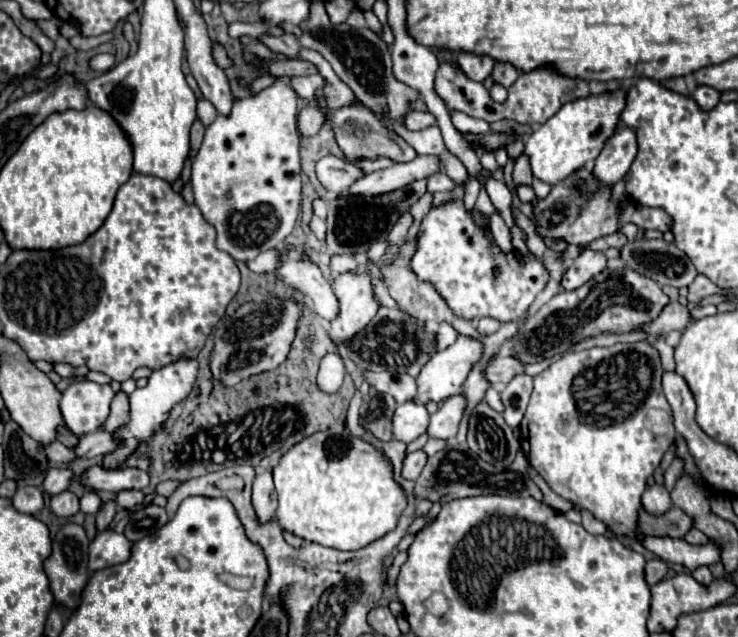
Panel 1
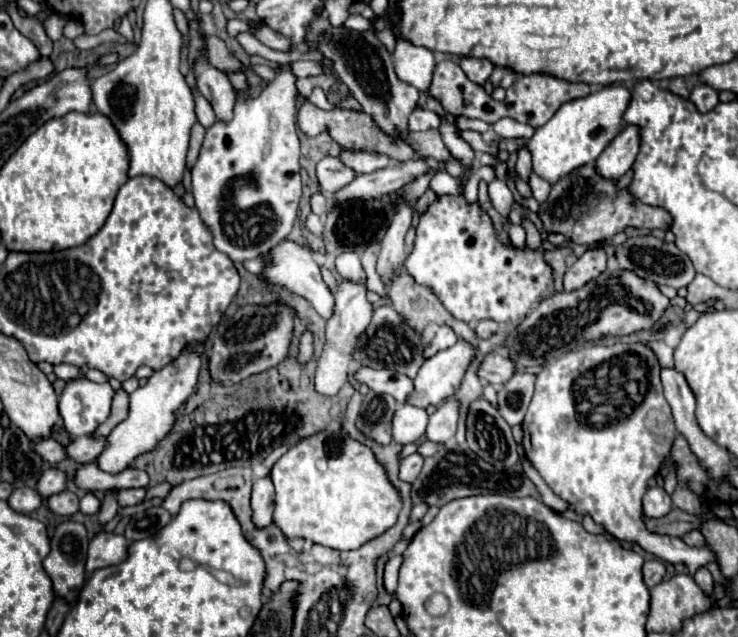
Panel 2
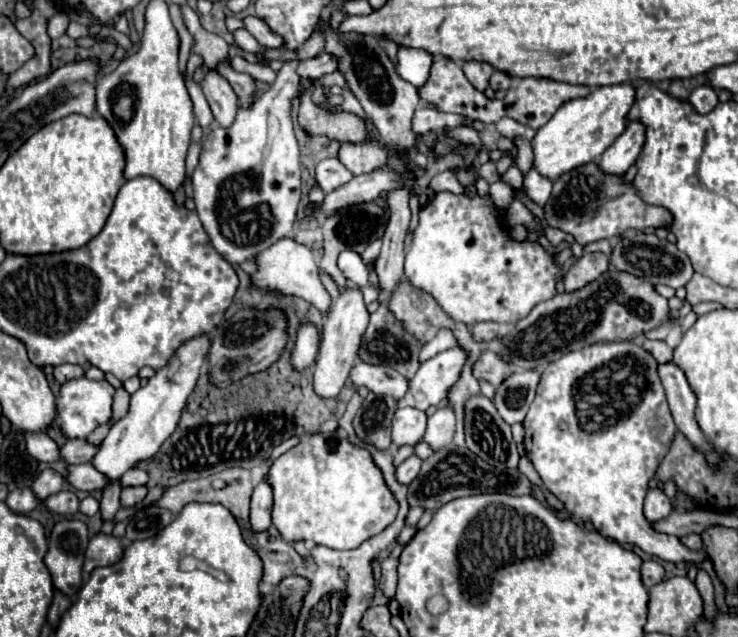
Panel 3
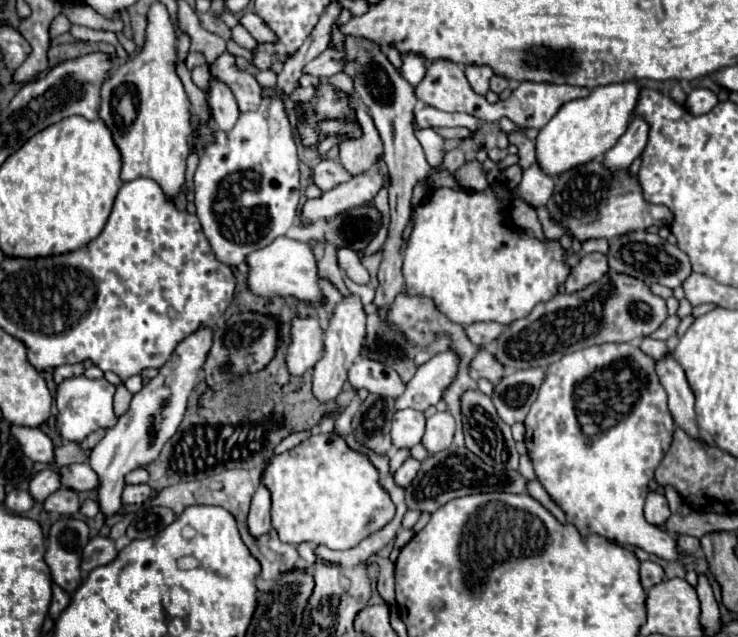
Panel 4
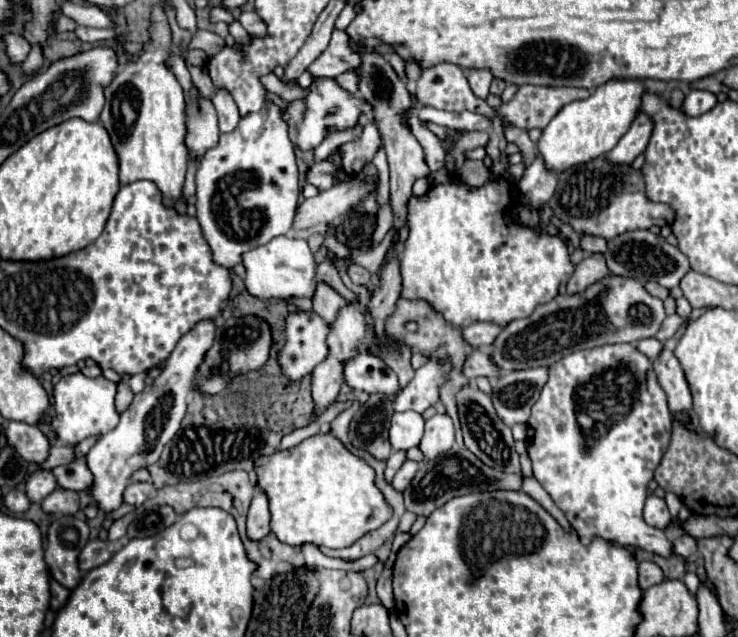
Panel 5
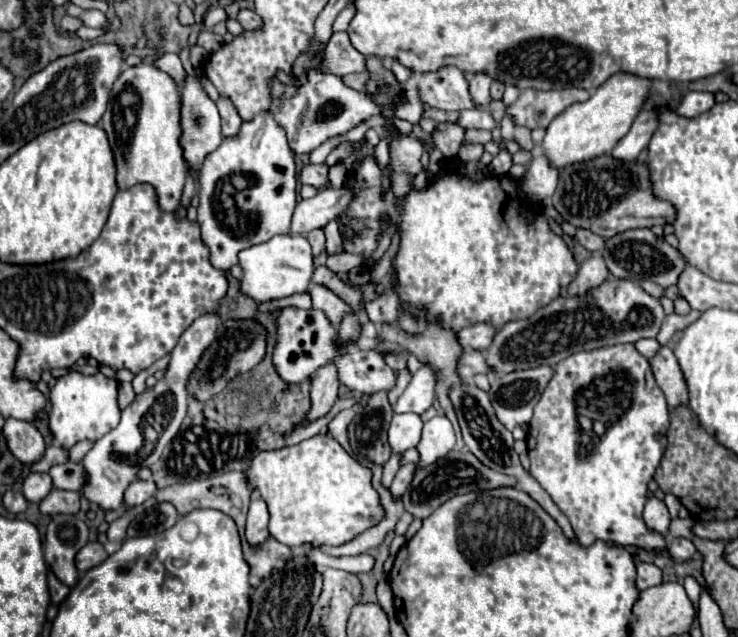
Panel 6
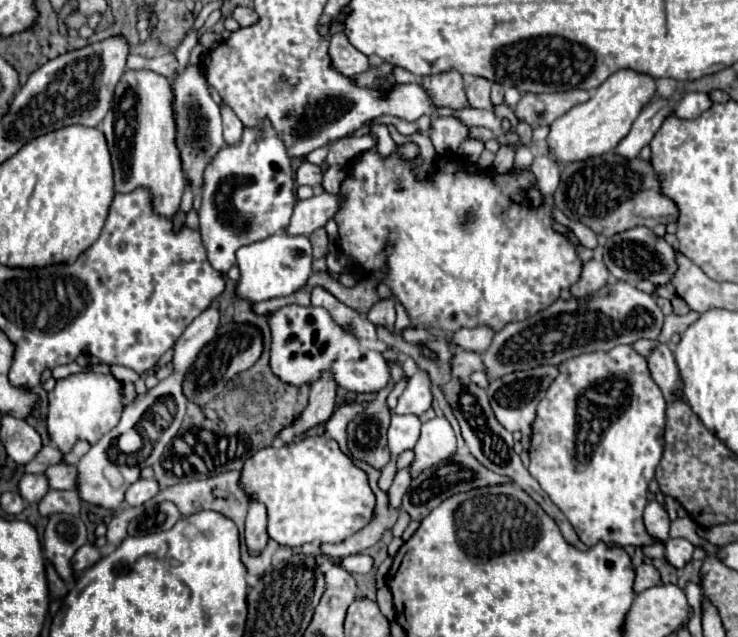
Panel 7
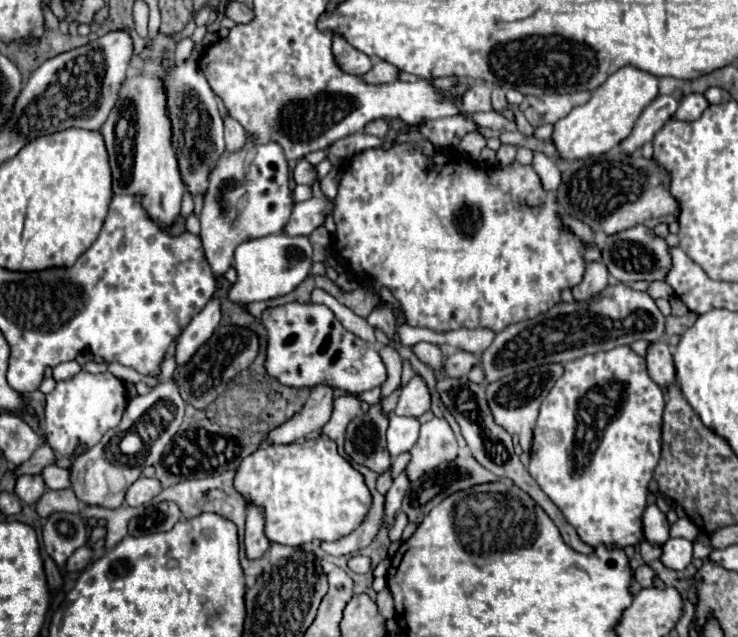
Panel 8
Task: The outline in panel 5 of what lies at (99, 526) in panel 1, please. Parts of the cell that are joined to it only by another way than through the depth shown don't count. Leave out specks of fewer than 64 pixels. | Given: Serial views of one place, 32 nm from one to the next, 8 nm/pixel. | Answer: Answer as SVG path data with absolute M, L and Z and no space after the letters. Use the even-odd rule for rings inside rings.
M202 320L200 324L196 324L196 328L192 328L192 332L184 334L170 358L166 360L160 376L134 396L128 410L120 416L118 426L104 434L86 454L86 464L96 476L96 484L90 490L102 512L108 514L120 508L122 494L130 482L132 472L154 464L160 458L164 444L172 440L172 436L178 432L180 422L186 414L186 396L194 388L198 366L202 364L204 354L214 342L214 330L214 322Z

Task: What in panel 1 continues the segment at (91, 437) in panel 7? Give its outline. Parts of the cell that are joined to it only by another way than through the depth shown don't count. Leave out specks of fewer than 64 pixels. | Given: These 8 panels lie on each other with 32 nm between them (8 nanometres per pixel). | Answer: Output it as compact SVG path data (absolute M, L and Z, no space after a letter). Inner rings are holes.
M88 378L74 380L60 400L60 410L66 426L76 434L88 434L98 430L110 414L110 402L114 392L108 384L96 384Z

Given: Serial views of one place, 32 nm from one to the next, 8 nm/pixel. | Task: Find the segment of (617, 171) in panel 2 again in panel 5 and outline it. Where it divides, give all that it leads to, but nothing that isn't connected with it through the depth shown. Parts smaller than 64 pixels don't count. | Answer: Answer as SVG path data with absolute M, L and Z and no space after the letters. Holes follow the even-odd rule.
M644 112L636 114L630 130L606 154L608 162L610 164L632 164L634 158L644 152L650 134L652 134L652 120Z

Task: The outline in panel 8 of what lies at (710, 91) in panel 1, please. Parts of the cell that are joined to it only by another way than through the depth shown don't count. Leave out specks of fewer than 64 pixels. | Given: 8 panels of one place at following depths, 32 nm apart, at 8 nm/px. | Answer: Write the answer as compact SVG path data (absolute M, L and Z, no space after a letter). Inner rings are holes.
M688 94L688 96L682 98L682 102L680 102L674 118L676 118L676 120L684 120L684 122L696 120L696 118L702 116L702 112L704 112L708 106L710 106L710 104L708 104L708 100L704 98L704 94Z

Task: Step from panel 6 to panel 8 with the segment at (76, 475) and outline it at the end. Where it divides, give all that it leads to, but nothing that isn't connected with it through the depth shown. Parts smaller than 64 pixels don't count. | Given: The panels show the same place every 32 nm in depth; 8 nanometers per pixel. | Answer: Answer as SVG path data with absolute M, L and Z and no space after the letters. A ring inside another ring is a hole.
M48 466L44 468L42 476L48 488L60 490L60 488L70 488L70 468L60 468L60 466Z

